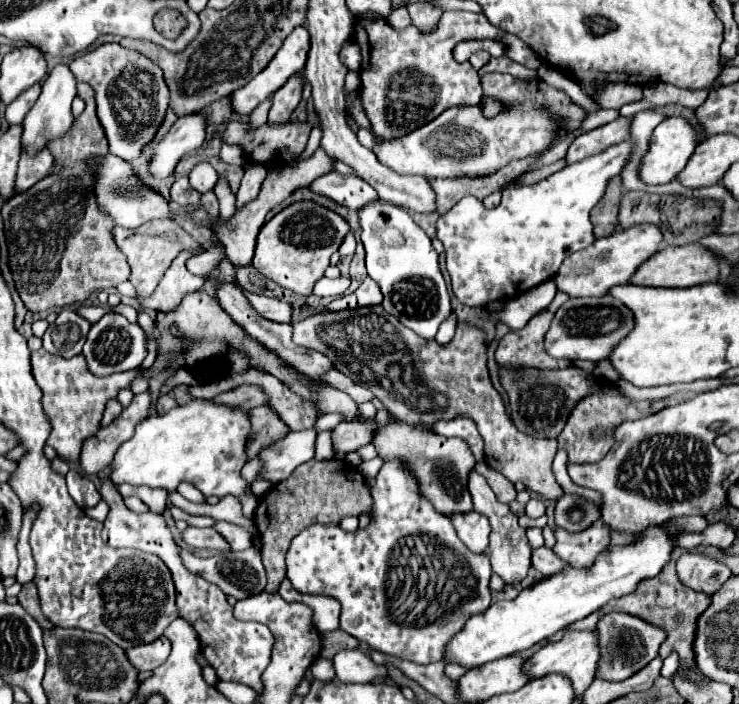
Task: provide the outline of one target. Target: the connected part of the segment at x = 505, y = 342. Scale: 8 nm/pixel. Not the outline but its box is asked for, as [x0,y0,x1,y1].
[495,312,573,370]

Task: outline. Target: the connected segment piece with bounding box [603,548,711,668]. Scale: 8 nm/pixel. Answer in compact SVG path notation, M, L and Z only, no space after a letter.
M677 548L669 560L669 564L663 568L663 572L651 580L643 580L643 584L639 584L639 588L629 594L623 596L619 600L611 600L611 604L603 606L603 612L629 612L635 614L643 620L651 620L651 624L663 624L663 628L667 628L667 640L663 642L663 648L659 650L661 658L667 658L673 650L679 654L679 660L683 662L691 662L693 660L693 668L697 668L695 664L695 652L693 652L693 640L695 640L695 632L697 632L697 618L709 608L711 604L711 596L703 594L703 592L695 592L687 586L683 586L677 578L675 572L675 562L679 560L679 556L685 553L686 549Z

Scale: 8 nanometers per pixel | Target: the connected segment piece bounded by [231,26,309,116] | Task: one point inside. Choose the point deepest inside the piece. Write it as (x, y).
(291, 58)

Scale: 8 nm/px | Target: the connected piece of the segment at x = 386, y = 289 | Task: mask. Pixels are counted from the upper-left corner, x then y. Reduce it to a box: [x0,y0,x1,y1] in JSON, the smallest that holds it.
[357,200,451,340]

